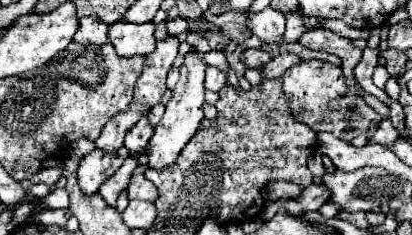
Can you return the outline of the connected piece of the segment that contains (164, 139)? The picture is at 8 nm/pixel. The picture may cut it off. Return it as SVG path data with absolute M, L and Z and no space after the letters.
M189 52L185 56L185 62L181 66L181 78L177 82L177 86L173 88L173 96L167 102L167 110L165 116L161 118L161 122L155 126L155 134L149 140L147 146L147 166L161 170L165 166L175 164L175 160L179 158L179 152L183 150L183 146L195 136L195 132L199 130L199 124L203 120L203 78L205 78L205 64L203 64L203 54L193 54Z

